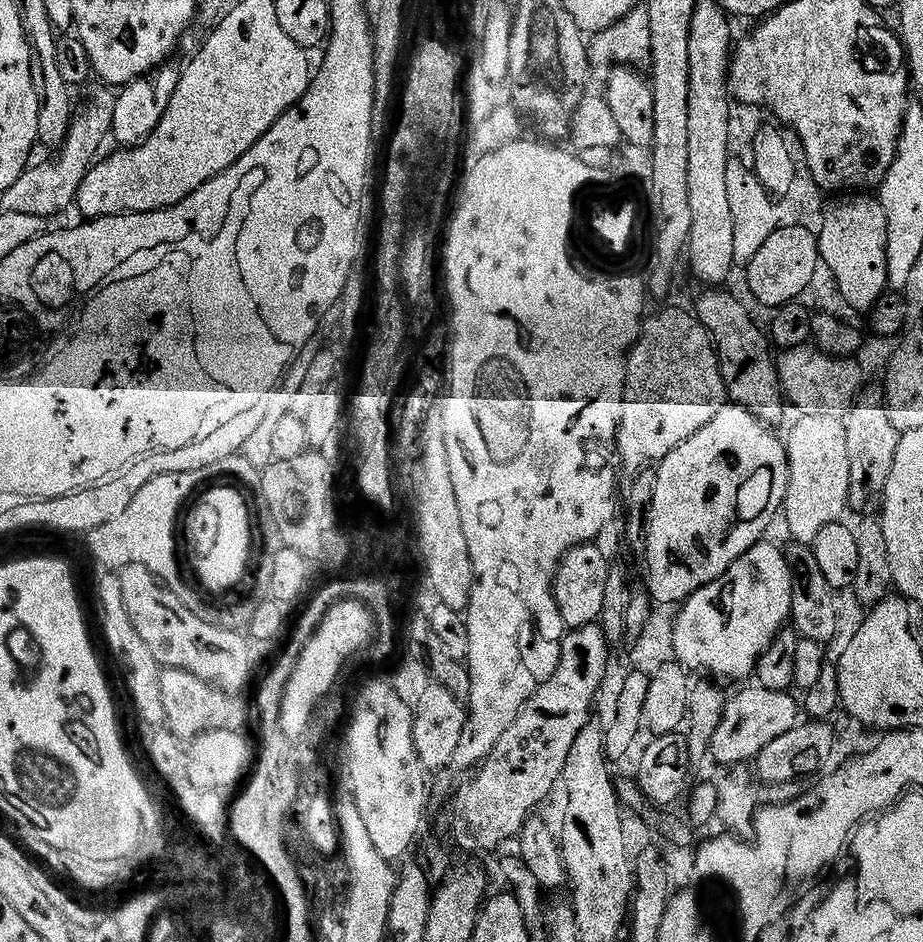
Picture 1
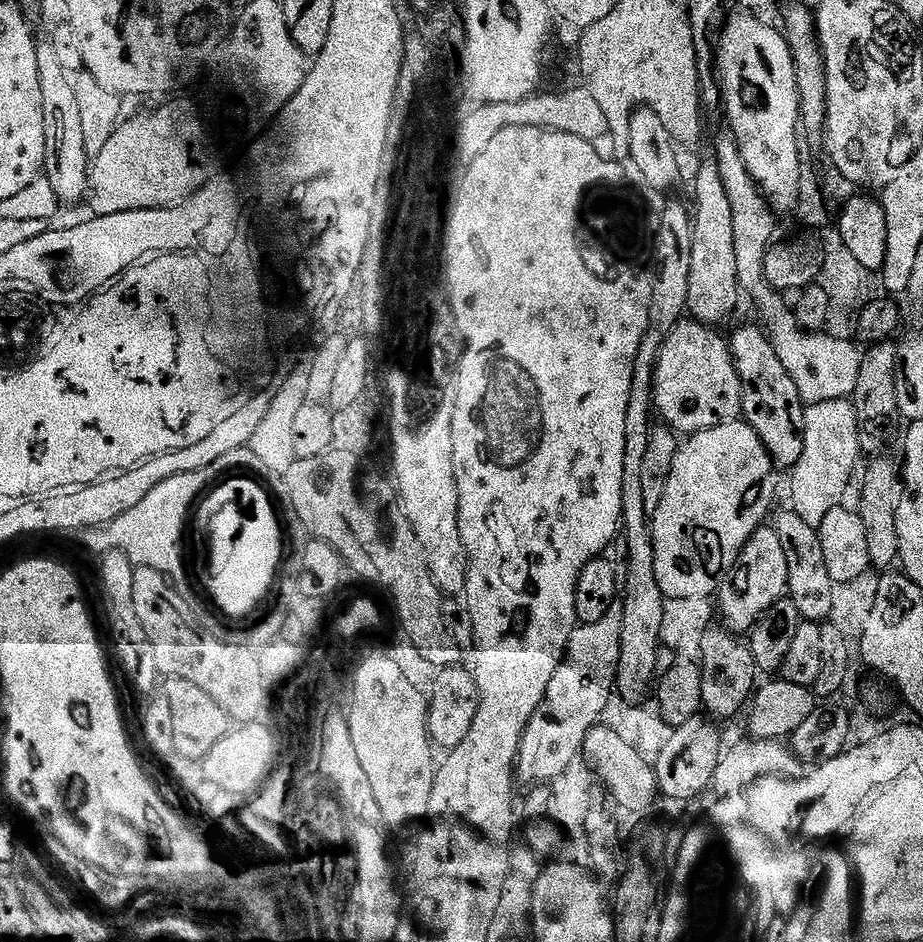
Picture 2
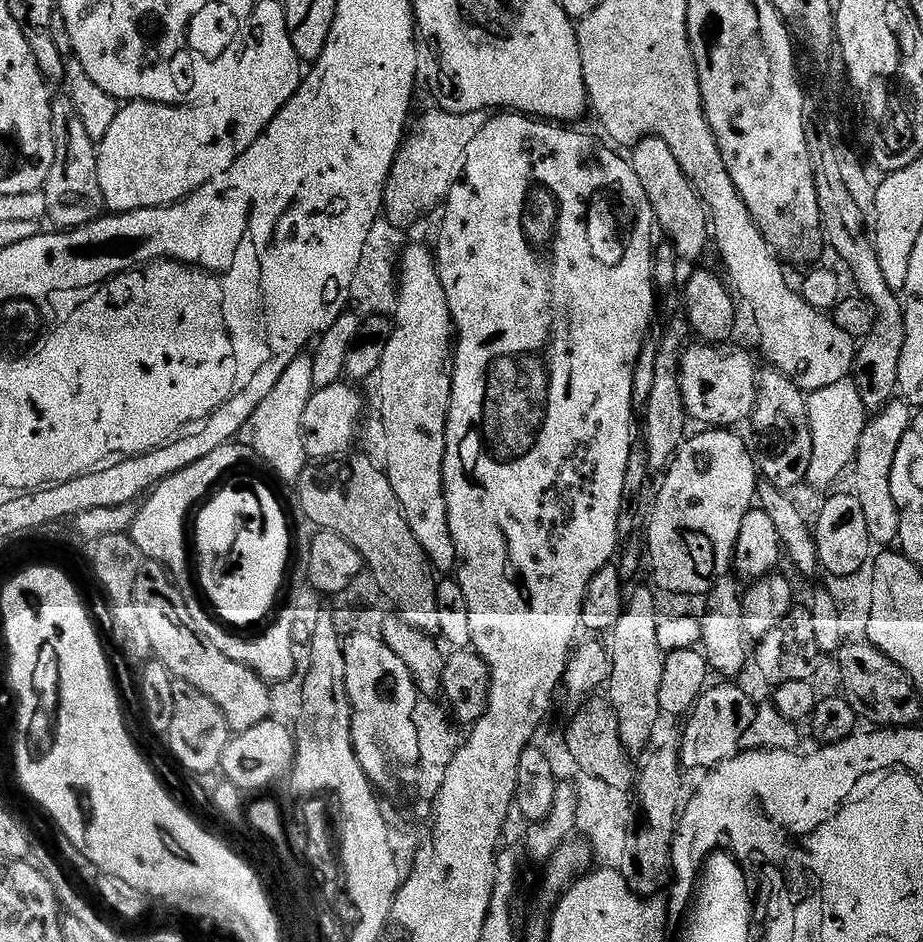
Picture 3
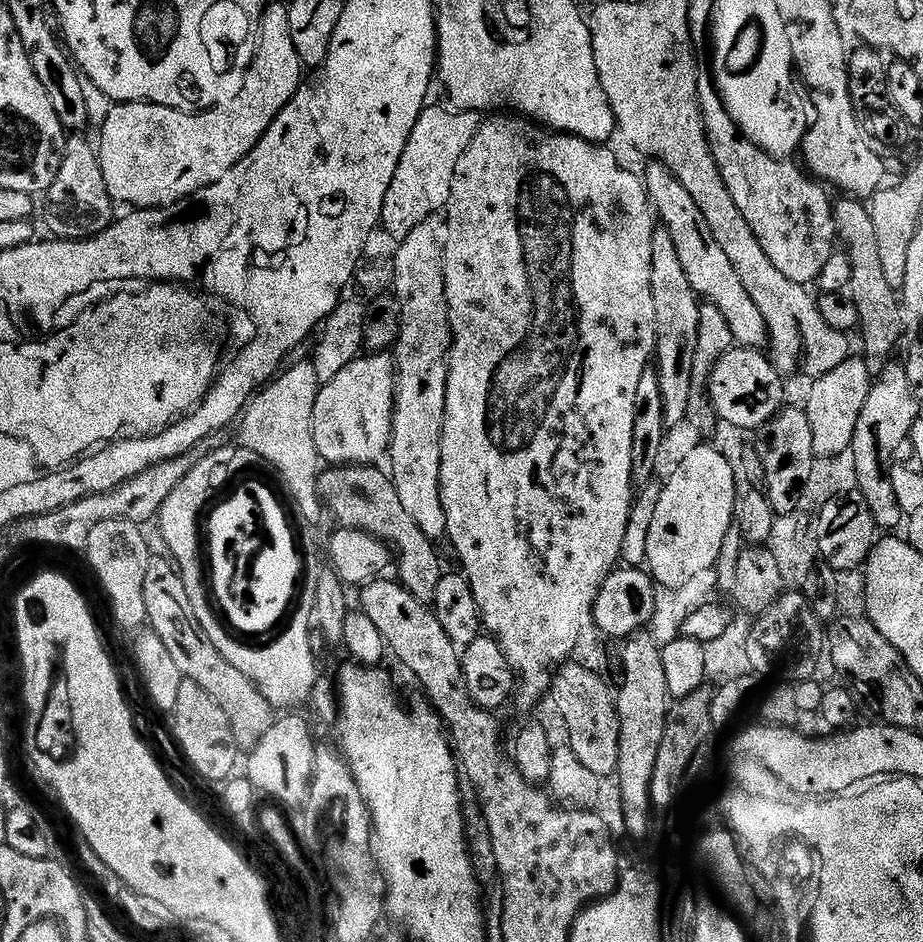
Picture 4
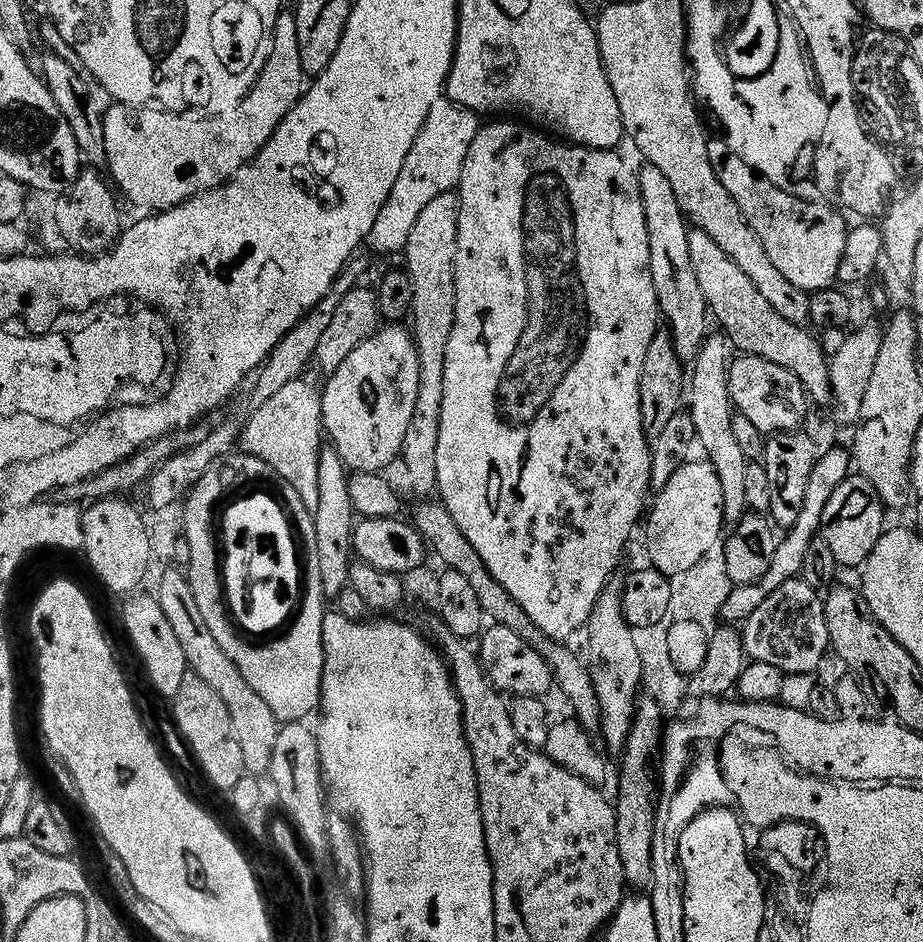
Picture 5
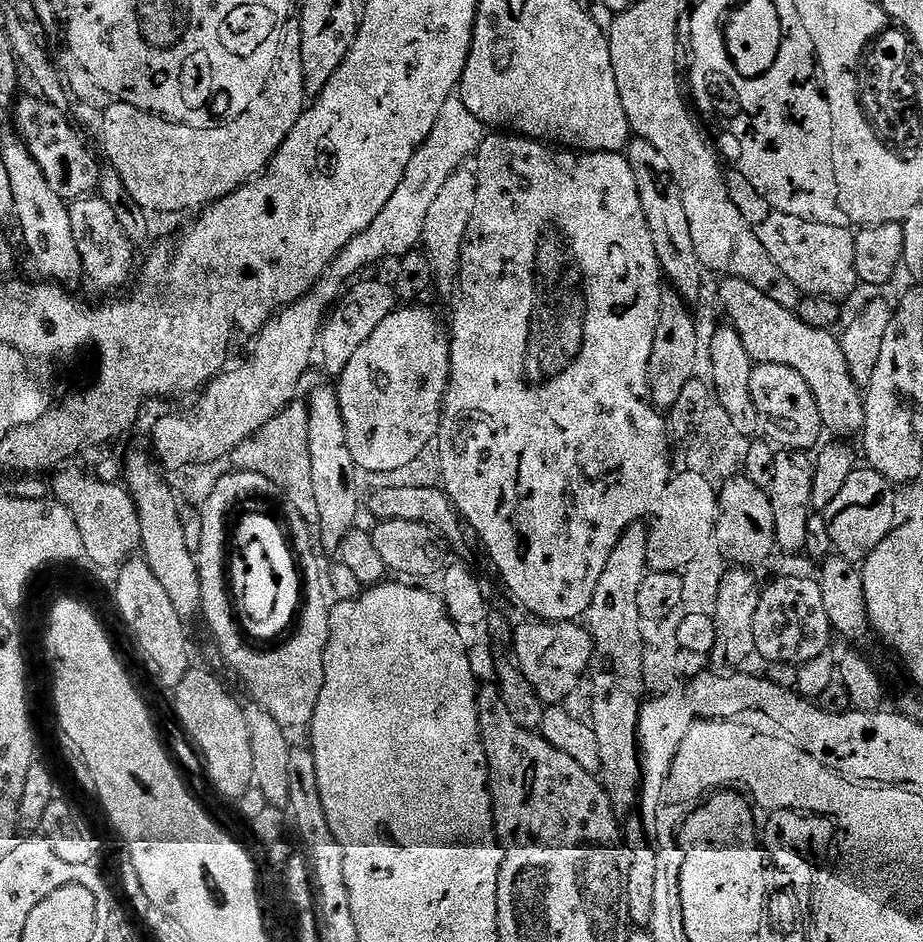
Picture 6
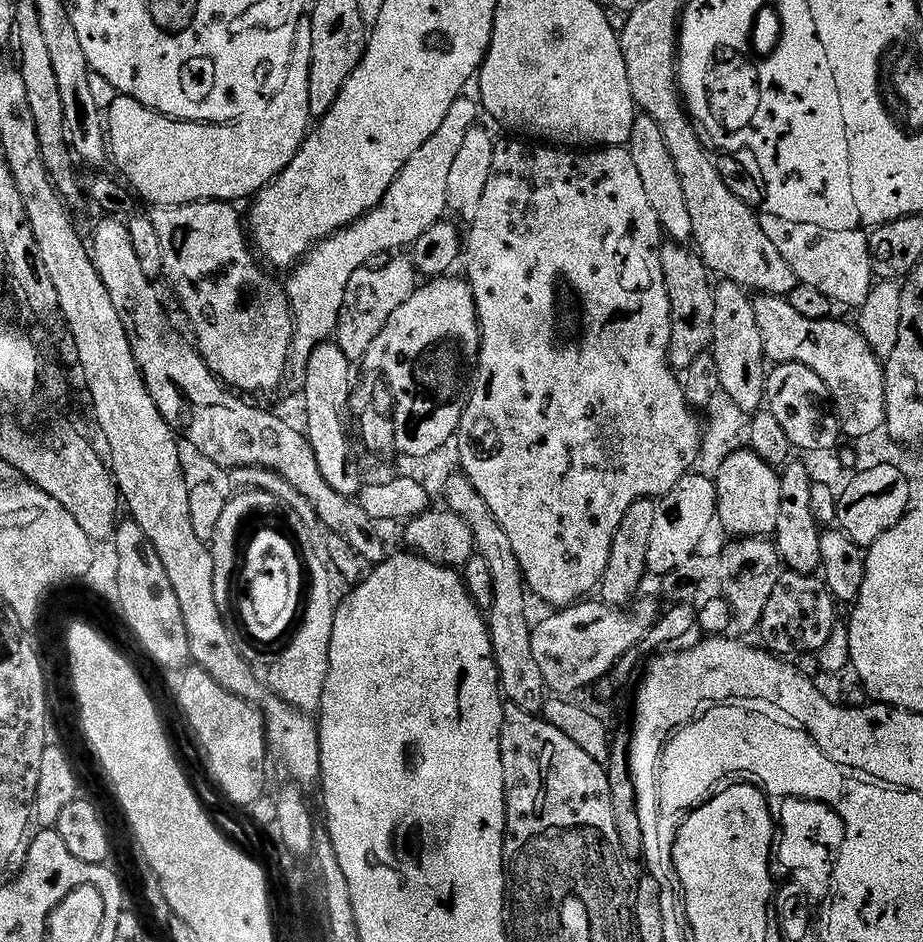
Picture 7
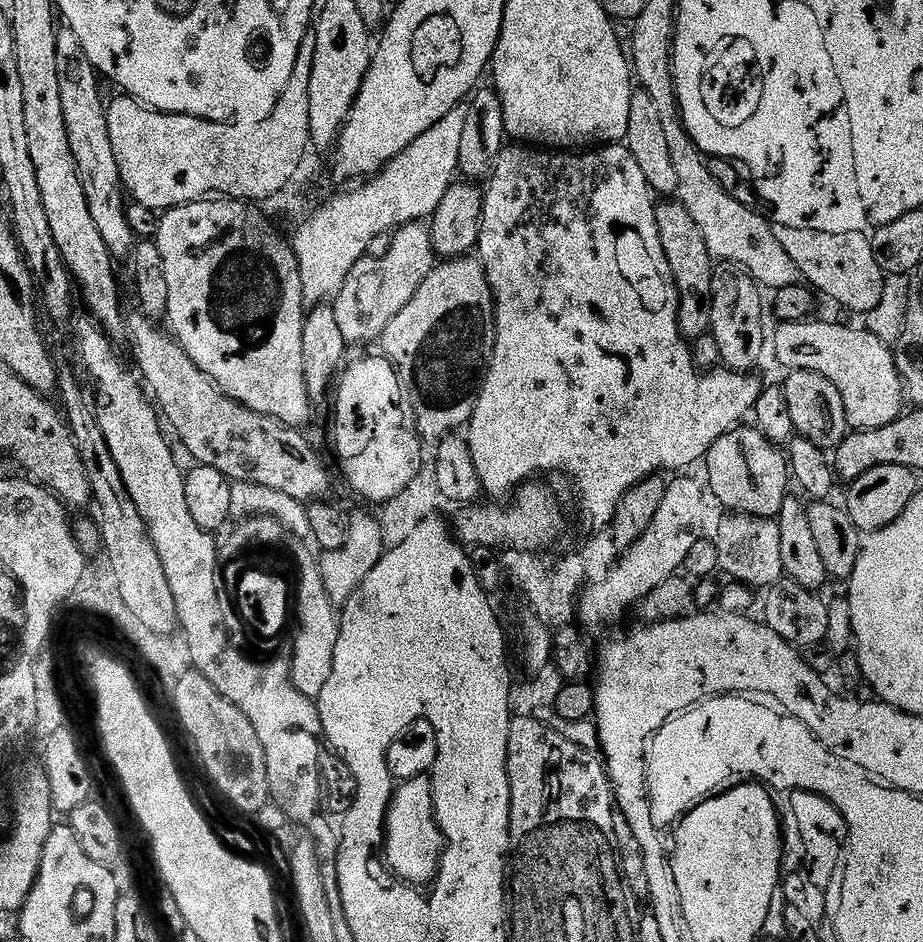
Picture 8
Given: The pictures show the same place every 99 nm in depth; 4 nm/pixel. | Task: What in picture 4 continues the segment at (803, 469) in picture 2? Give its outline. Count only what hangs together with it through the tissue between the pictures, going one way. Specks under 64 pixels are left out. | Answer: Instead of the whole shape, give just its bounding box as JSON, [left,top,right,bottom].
[806,358,874,457]

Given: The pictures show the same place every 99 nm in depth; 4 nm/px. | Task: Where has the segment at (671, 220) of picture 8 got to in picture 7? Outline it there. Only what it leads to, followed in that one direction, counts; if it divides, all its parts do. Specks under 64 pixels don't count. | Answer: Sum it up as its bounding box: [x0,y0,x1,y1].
[660,242,714,370]

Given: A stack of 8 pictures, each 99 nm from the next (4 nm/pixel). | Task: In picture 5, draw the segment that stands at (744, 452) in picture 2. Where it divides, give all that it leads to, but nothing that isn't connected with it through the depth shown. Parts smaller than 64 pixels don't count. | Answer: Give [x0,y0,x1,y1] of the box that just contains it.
[646,462,726,578]

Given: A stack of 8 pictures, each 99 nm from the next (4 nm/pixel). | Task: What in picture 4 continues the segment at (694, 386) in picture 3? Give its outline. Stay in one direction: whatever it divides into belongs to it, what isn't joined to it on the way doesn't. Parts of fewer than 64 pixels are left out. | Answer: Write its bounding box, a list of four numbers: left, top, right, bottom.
[707,346,785,430]

